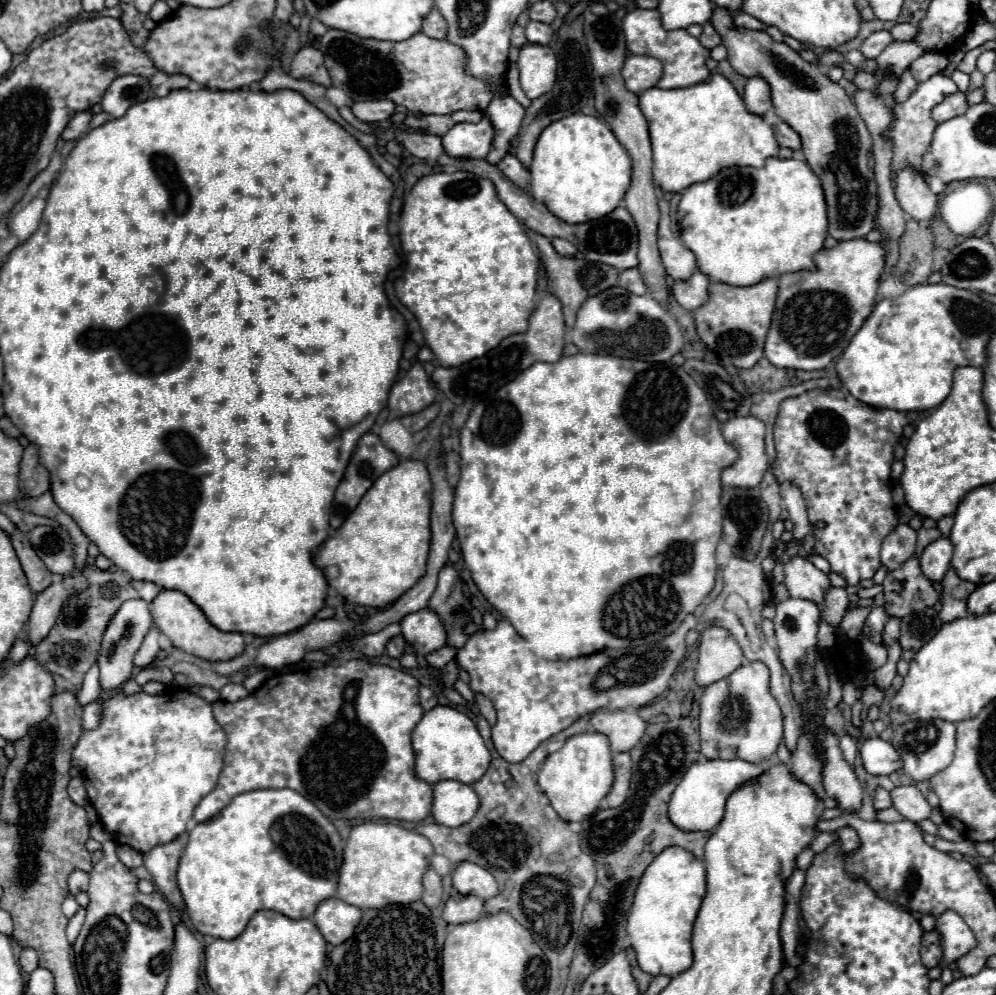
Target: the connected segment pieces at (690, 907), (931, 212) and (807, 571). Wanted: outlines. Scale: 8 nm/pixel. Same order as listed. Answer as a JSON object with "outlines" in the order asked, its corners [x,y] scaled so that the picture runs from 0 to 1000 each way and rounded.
{"outlines":[[[[683,850],[669,852],[649,872],[631,921],[631,941],[639,957],[641,971],[653,981],[681,981],[695,969],[695,929],[709,898],[707,866]]],[[[908,169],[902,175],[902,179],[900,179],[900,201],[906,207],[906,211],[922,223],[936,221],[940,217],[942,197],[938,193],[934,193],[926,175],[916,171],[916,169]]],[[[797,559],[793,565],[789,565],[787,577],[787,587],[791,589],[795,601],[807,601],[815,603],[817,607],[825,607],[829,595],[835,591],[831,579],[805,559]]]]}

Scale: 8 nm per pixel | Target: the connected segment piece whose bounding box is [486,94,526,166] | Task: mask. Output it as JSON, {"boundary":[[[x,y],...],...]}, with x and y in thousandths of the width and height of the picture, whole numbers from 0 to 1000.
{"boundary":[[[500,94],[490,107],[490,119],[496,127],[494,151],[488,157],[490,165],[500,165],[512,151],[512,143],[520,137],[522,125],[526,121],[526,107],[508,94]]]}

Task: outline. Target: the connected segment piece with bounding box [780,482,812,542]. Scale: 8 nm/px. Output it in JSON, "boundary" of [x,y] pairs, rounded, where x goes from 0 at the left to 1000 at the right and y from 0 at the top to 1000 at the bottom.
{"boundary":[[[793,484],[785,486],[783,492],[785,492],[785,503],[787,503],[789,513],[793,517],[793,523],[797,527],[797,533],[795,533],[797,545],[805,545],[815,533],[813,525],[811,525],[811,515],[809,515],[809,507],[807,507],[805,494]]]}

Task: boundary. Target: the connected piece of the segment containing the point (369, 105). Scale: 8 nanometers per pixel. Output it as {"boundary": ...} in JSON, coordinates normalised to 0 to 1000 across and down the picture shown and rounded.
{"boundary":[[[369,101],[369,103],[357,103],[353,107],[353,113],[357,115],[357,119],[369,125],[382,125],[390,121],[396,115],[396,111],[398,111],[398,105],[394,105],[394,101]]]}

